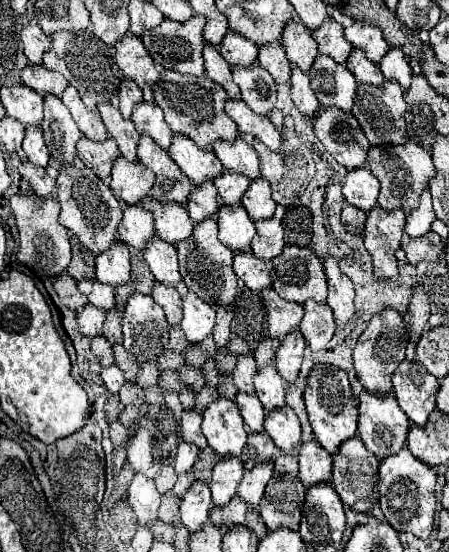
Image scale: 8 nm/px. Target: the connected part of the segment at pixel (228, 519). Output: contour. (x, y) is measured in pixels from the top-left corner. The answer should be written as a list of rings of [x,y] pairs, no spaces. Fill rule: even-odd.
[[[236,495],[228,505],[224,505],[224,507],[212,507],[210,521],[216,527],[220,527],[222,531],[226,531],[226,529],[232,529],[236,525],[244,525],[246,509],[248,509],[248,505]]]

